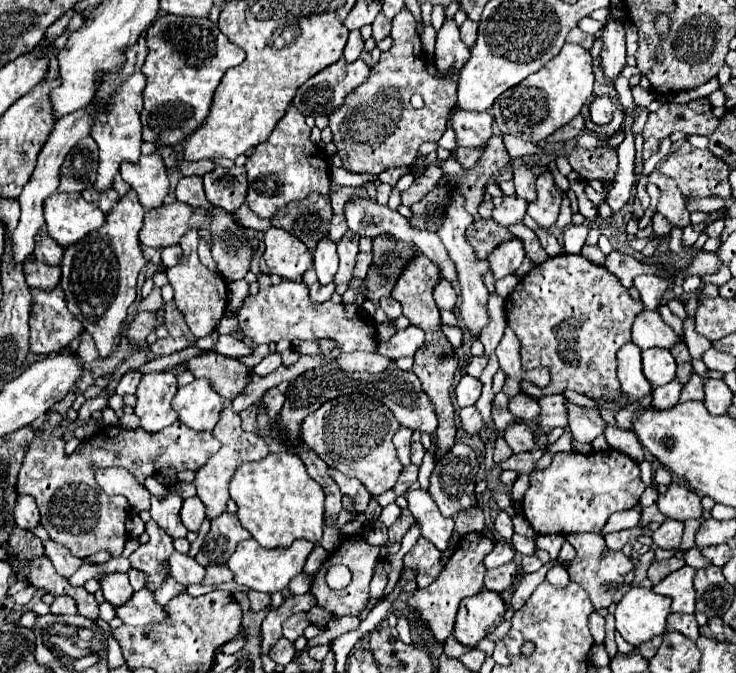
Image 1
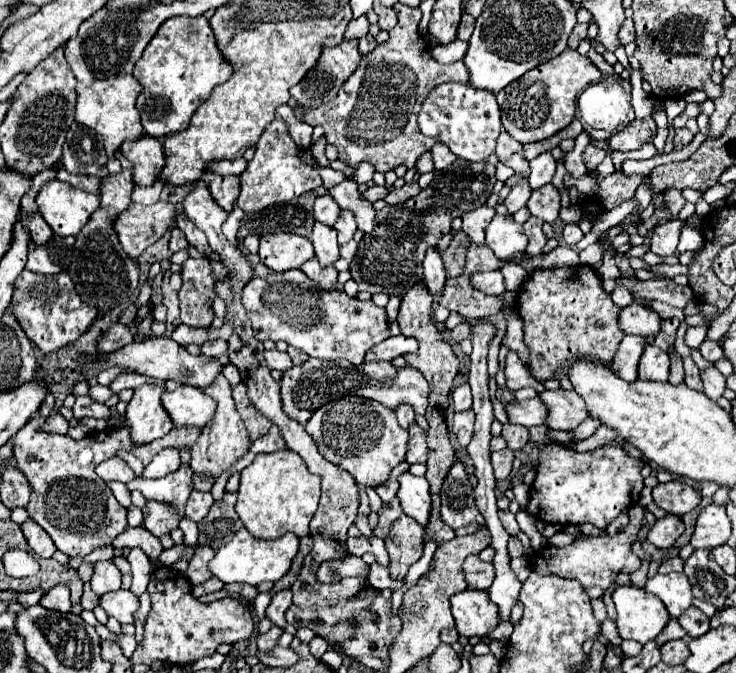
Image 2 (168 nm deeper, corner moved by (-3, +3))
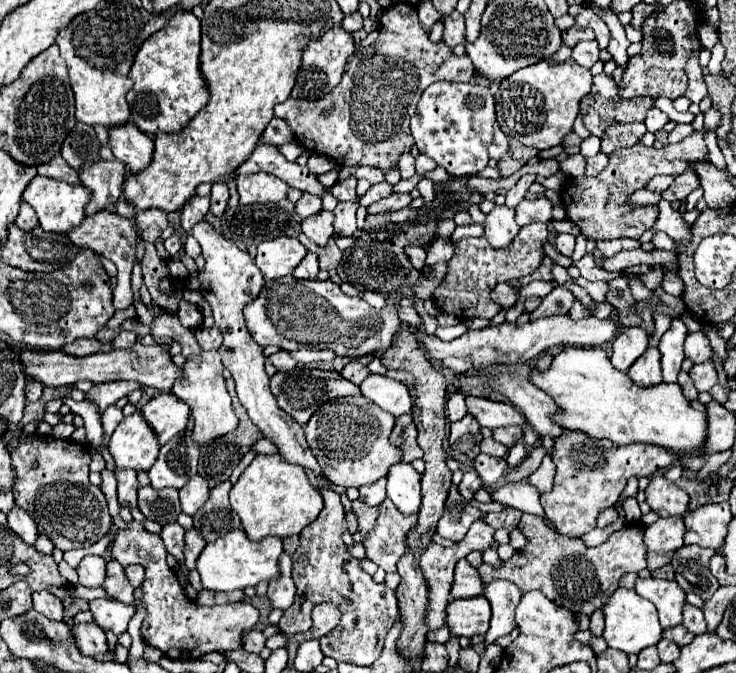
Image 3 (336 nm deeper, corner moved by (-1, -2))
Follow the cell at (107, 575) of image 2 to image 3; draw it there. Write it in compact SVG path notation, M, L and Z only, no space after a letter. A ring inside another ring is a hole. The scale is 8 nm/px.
M87 555L81 559L81 563L77 565L77 575L79 575L79 583L87 585L87 587L97 587L103 583L105 579L105 561L103 557L95 557L95 555Z

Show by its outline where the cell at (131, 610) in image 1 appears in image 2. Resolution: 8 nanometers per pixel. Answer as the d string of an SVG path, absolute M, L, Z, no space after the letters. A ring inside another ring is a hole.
M117 590L115 594L103 594L101 606L121 624L131 624L135 620L135 612L139 610L139 598L131 590Z

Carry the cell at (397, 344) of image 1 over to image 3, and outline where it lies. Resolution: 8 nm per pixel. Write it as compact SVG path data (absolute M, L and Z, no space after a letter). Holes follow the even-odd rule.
M351 361L351 363L347 363L347 365L343 367L341 375L343 375L343 379L347 379L347 381L359 385L359 383L369 375L369 371L367 371L367 367L361 365L359 361Z

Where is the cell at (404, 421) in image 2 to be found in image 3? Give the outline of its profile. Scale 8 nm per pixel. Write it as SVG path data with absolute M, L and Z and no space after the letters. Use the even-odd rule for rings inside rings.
M369 375L361 385L361 395L367 397L371 403L379 405L383 411L389 411L391 415L399 417L403 413L409 413L411 397L405 383L383 377L383 375Z

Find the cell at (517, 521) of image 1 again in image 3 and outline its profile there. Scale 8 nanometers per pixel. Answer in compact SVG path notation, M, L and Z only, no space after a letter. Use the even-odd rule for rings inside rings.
M479 453L475 459L473 459L473 469L477 471L477 475L481 477L481 481L485 485L493 485L497 483L505 471L507 471L507 461L501 457L491 457L491 455L485 455L485 453Z

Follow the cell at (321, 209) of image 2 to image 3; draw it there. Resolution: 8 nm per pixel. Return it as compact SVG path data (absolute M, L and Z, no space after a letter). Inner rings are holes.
M303 193L301 199L295 203L295 211L299 217L309 217L309 215L315 215L317 211L321 211L321 199L317 195L311 195L311 193Z

